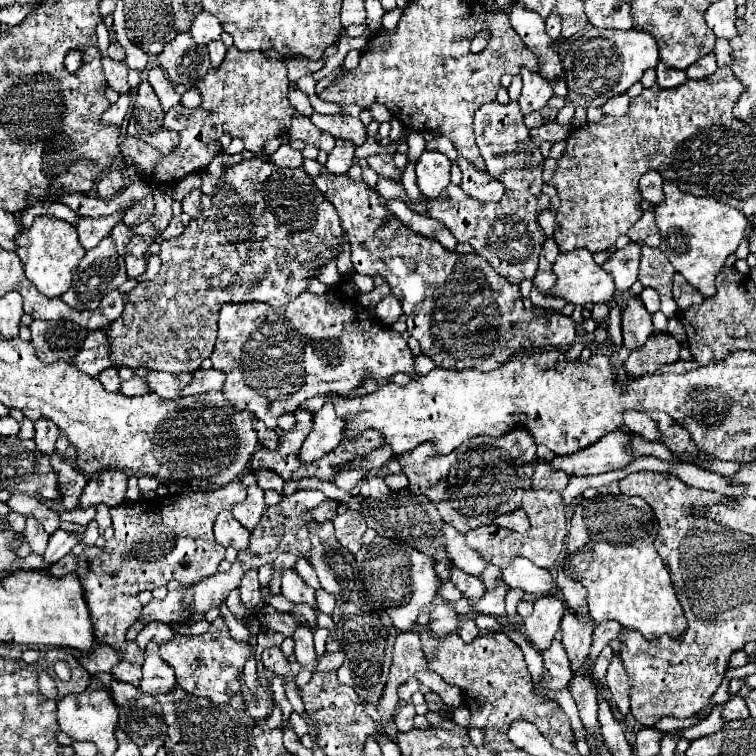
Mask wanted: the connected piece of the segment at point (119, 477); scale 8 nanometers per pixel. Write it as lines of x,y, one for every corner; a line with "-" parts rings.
106,470
94,474
80,496
80,508
98,504
106,504
112,508
122,504
126,498
126,484
128,474
124,470

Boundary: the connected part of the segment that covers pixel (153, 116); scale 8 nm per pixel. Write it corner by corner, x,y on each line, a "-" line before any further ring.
142,80
138,88
138,96
134,102
134,110
128,122
128,134
148,142
152,148
160,150
162,154
172,152
178,144
178,134
164,126
164,114
160,108
160,100
156,92
150,88
148,80

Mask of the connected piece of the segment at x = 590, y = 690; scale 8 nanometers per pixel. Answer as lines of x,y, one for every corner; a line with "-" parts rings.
580,670
570,684
570,692
576,700
580,722
586,728
586,744
598,746
596,742
602,740
602,734
596,716
596,684
584,676
584,670

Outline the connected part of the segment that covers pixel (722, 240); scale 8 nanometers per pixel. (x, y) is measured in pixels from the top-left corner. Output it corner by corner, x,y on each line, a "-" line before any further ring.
664,182
664,200
654,206
656,226
662,242
660,250
666,254
678,274
682,274
700,294
714,296
714,278
724,268
724,260
738,248
748,220
736,208
716,202
714,198
700,198
682,192
674,182

